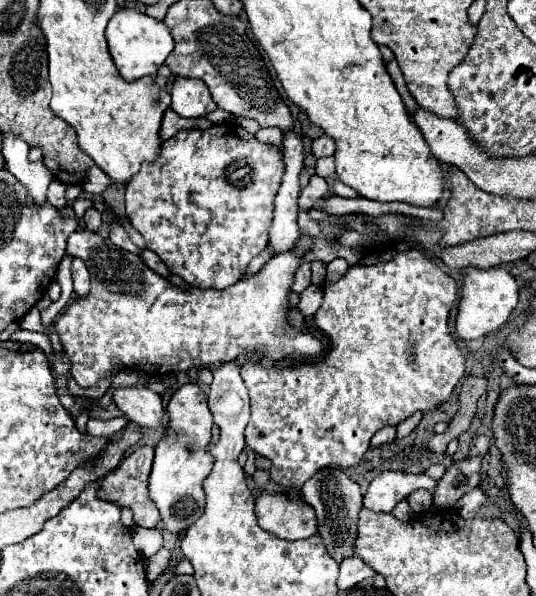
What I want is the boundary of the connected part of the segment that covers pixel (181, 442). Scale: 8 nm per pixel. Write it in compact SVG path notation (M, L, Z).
M187 383L179 387L167 405L167 425L163 437L155 447L153 471L149 477L149 495L155 501L161 523L171 533L185 531L193 521L197 521L205 509L203 481L211 473L213 455L207 451L211 443L213 415L207 407L207 395L197 383Z

